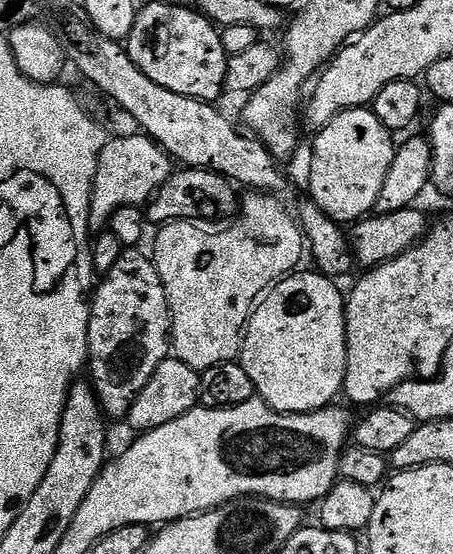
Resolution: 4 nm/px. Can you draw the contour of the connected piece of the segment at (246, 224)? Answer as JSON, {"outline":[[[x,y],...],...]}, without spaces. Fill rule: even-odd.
{"outline":[[[248,193],[243,196],[242,202],[238,207],[238,218],[225,231],[220,231],[217,235],[211,235],[208,231],[199,231],[197,224],[192,221],[181,221],[178,223],[166,223],[159,228],[160,231],[156,235],[156,240],[152,243],[152,251],[150,250],[150,258],[156,264],[158,269],[158,277],[162,281],[162,285],[166,289],[166,297],[168,298],[168,308],[172,314],[172,345],[171,350],[174,352],[175,358],[180,359],[186,365],[190,365],[196,371],[201,373],[209,371],[214,365],[219,363],[233,362],[240,354],[240,345],[244,337],[244,332],[248,326],[248,317],[252,314],[258,300],[273,285],[280,282],[281,279],[293,274],[301,266],[300,258],[306,255],[306,240],[304,232],[298,222],[297,216],[292,215],[279,203],[277,196],[272,193]]]}

